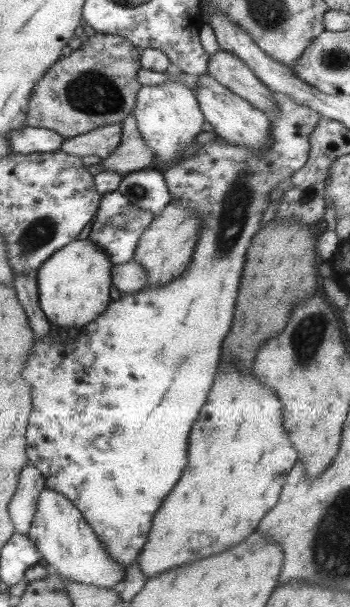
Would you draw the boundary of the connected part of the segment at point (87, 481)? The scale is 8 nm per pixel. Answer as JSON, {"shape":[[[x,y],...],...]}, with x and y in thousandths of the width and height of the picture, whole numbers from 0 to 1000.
{"shape":[[[797,152],[774,153],[774,163],[786,166],[786,181],[774,191],[774,231],[763,237],[763,247],[751,257],[740,250],[711,250],[689,241],[666,241],[626,224],[614,224],[609,232],[574,237],[574,242],[554,250],[537,262],[506,264],[500,270],[483,270],[469,275],[460,288],[471,298],[471,308],[483,315],[483,331],[511,331],[511,336],[529,338],[531,346],[563,349],[574,357],[569,362],[569,392],[551,405],[546,432],[534,442],[500,460],[463,473],[409,476],[386,483],[357,483],[340,488],[326,486],[326,493],[300,506],[300,511],[277,519],[266,529],[229,540],[220,557],[197,557],[191,563],[169,563],[163,557],[146,557],[146,550],[123,555],[97,555],[100,570],[83,577],[77,593],[60,610],[60,623],[89,636],[89,679],[80,690],[80,702],[71,715],[71,746],[80,761],[114,778],[126,787],[129,804],[157,807],[200,824],[220,840],[234,847],[240,858],[260,868],[277,890],[289,893],[300,911],[329,923],[349,939],[369,936],[389,924],[400,913],[403,903],[414,898],[423,876],[434,865],[434,853],[443,842],[460,834],[469,817],[483,814],[517,786],[523,771],[534,764],[537,723],[546,705],[557,690],[569,685],[569,674],[580,662],[591,659],[591,646],[609,633],[620,593],[631,583],[631,567],[643,550],[654,547],[660,527],[666,527],[666,511],[680,484],[683,460],[691,453],[694,437],[700,432],[700,417],[717,400],[717,390],[740,379],[740,366],[749,359],[751,348],[769,336],[766,320],[786,308],[803,308],[803,298],[831,292],[843,282],[854,280],[877,265],[886,237],[883,221],[894,216],[900,203],[911,199],[911,188],[883,181],[877,175],[854,175],[843,165],[826,158],[809,158]]]}

